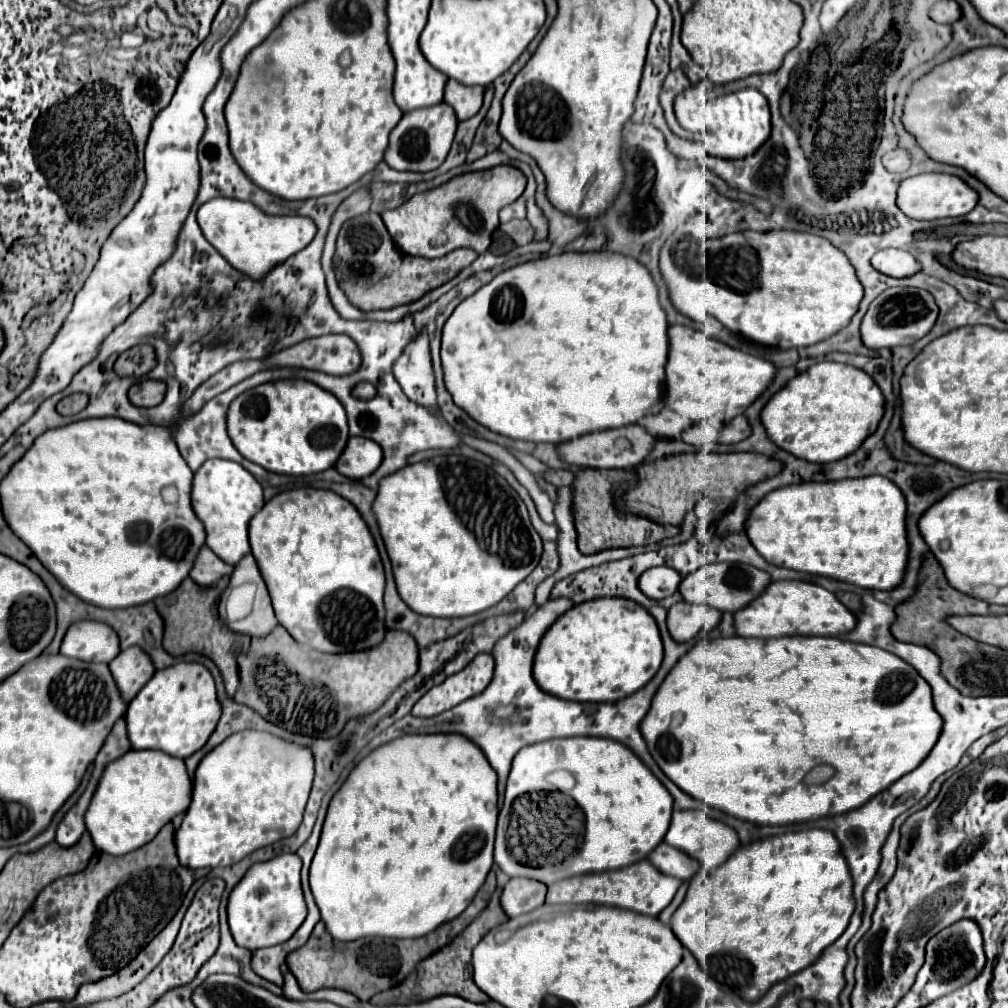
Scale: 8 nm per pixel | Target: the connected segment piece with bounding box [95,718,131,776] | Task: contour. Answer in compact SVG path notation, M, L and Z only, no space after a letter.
M119 718L119 720L113 724L113 728L111 728L107 740L105 740L105 744L101 746L101 750L99 750L97 758L95 758L97 776L101 774L101 770L103 770L103 766L105 766L107 762L111 762L111 760L123 756L123 754L129 752L129 750L131 750L131 744L129 744L129 738L127 738L125 718Z

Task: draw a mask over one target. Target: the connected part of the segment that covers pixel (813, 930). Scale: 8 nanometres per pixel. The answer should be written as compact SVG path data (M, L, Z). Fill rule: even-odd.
M807 830L765 838L739 846L717 870L697 874L689 884L683 904L671 918L671 928L723 992L733 992L747 1002L755 1002L773 984L813 964L845 932L855 910L851 886L845 858L831 832Z

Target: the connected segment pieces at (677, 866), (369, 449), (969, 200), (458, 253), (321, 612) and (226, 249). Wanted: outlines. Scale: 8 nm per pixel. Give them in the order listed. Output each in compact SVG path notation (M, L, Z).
M661 842L651 854L649 854L649 862L661 870L663 874L667 876L673 876L673 878L679 878L679 880L691 880L697 870L701 868L697 860L689 858L685 852L681 850L675 850L673 846Z
M351 436L335 468L349 480L363 480L369 474L373 474L381 466L381 462L383 462L383 450L381 446L377 446L377 442Z
M917 174L905 178L897 192L899 208L915 220L935 220L935 218L955 218L971 212L979 202L977 190L973 190L967 182L953 174Z
M369 212L357 216L343 224L337 238L337 254L335 254L335 274L339 286L345 290L347 298L359 310L391 310L393 306L409 304L423 298L427 292L443 286L451 278L455 278L463 268L471 266L477 260L477 252L469 248L459 248L447 254L445 258L429 260L405 254L397 250L385 224L379 214Z
M297 488L297 490L287 490L277 494L275 498L271 498L261 514L255 514L253 522L249 522L249 542L251 542L251 552L259 564L261 576L265 578L265 584L269 588L271 594L271 602L273 602L273 610L277 614L279 624L301 644L313 646L315 650L327 652L327 654L345 654L345 652L353 652L353 650L371 650L375 646L379 646L385 640L385 604L383 604L383 596L385 596L385 570L381 564L381 556L377 552L375 540L365 524L365 520L361 518L361 514L357 512L357 508L345 500L343 496L331 492L331 490L313 490L313 488Z
M223 196L207 200L197 212L197 222L205 238L227 258L227 262L251 278L265 276L273 266L285 262L293 252L309 246L317 234L317 226L311 218L269 216L251 202Z

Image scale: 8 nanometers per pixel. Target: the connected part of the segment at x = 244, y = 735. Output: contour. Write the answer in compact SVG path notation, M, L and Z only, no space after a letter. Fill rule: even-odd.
M257 730L233 734L231 738L221 742L221 746L213 748L195 770L191 806L187 808L181 828L175 832L177 858L181 860L181 866L191 870L207 866L229 866L233 862L239 862L257 848L269 846L281 838L291 836L301 824L311 782L313 756L307 748L301 748L297 744L285 742L277 736Z

